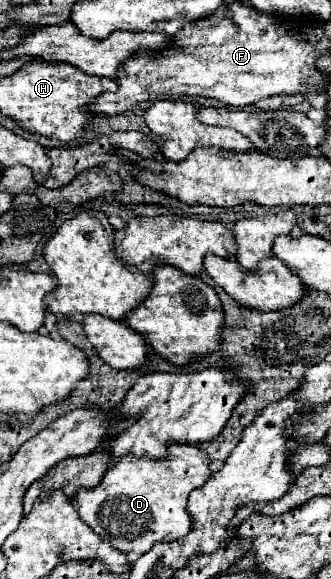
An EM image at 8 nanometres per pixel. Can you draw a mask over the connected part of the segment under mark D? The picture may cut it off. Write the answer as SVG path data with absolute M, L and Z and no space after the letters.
M173 442L167 460L145 456L121 458L105 472L99 486L77 492L77 512L105 542L125 554L141 556L149 552L155 542L169 542L189 534L193 528L193 518L187 512L189 492L203 486L211 474L211 458L205 450Z

